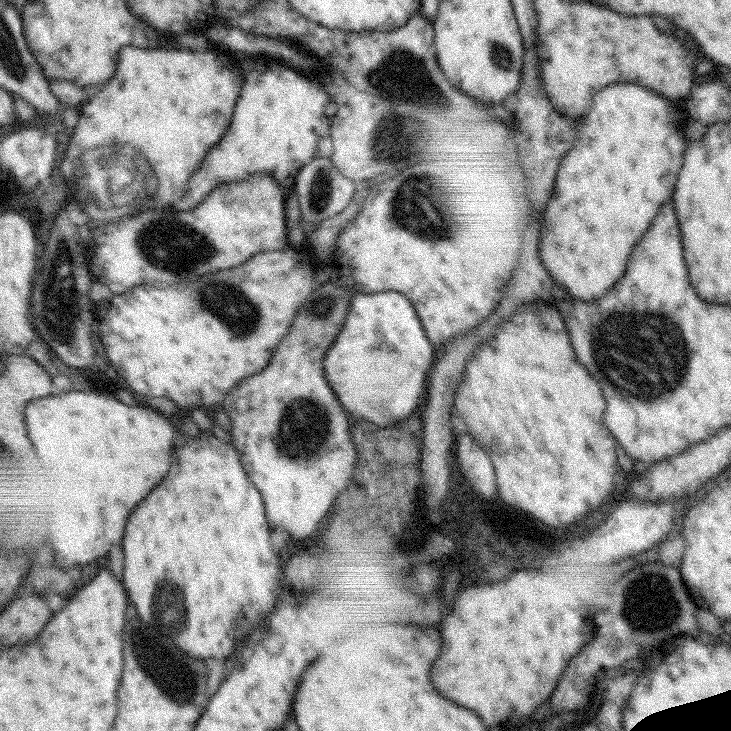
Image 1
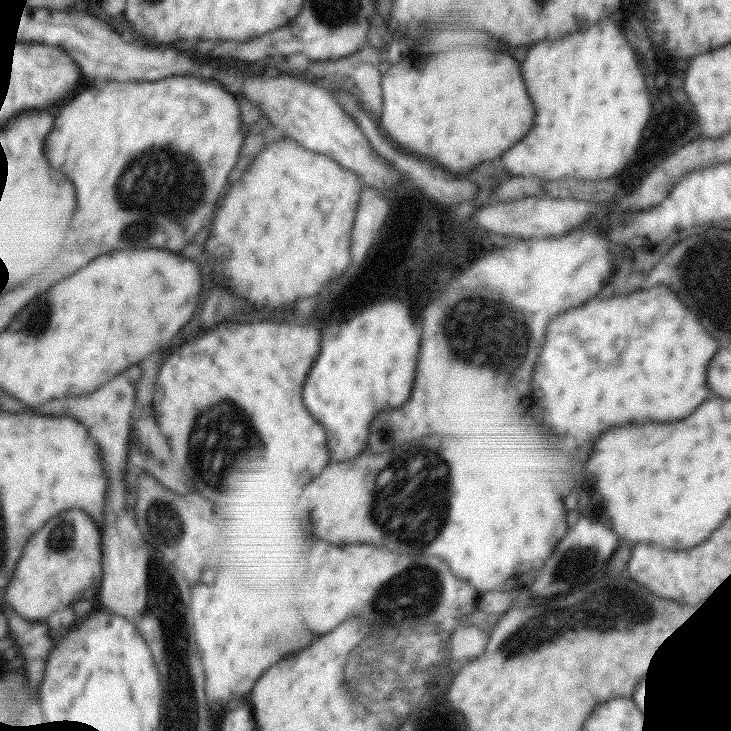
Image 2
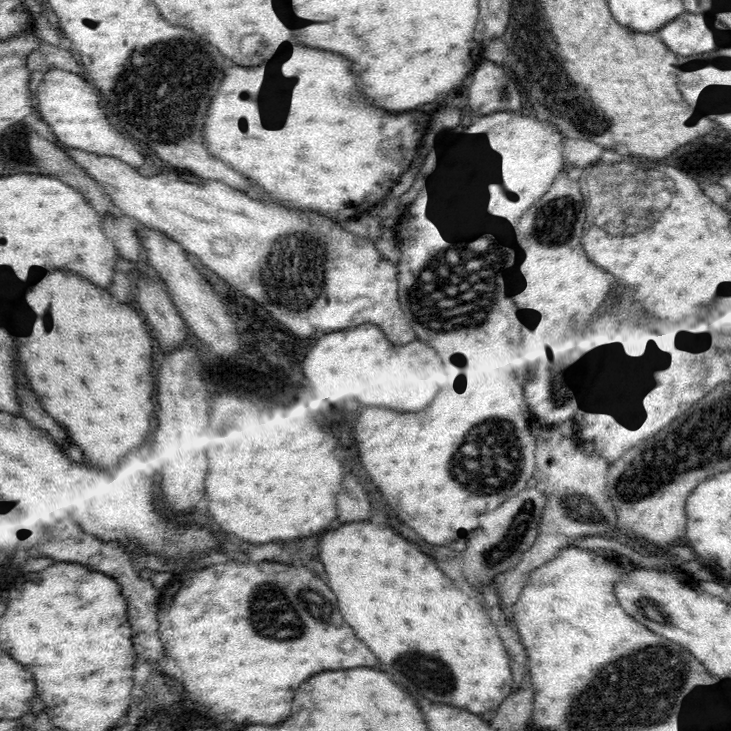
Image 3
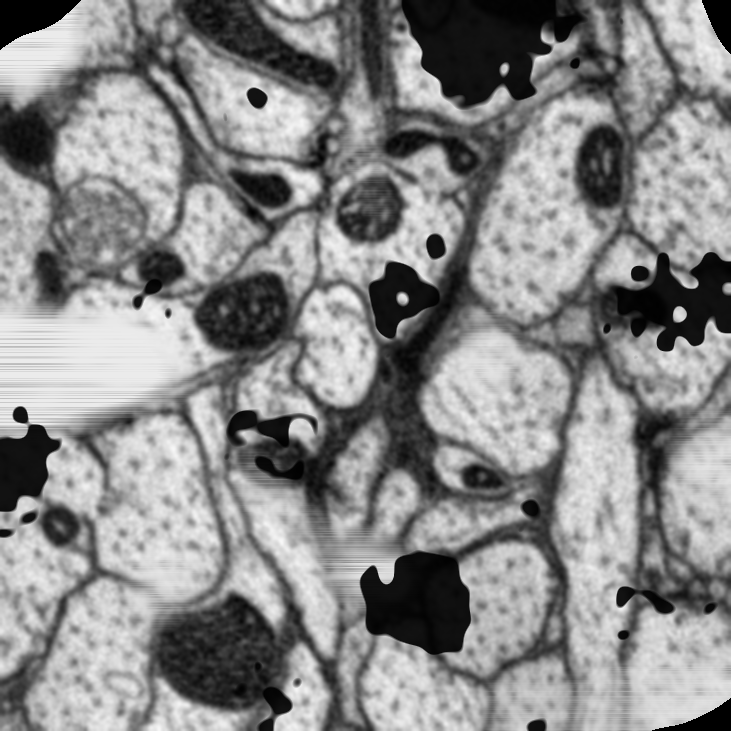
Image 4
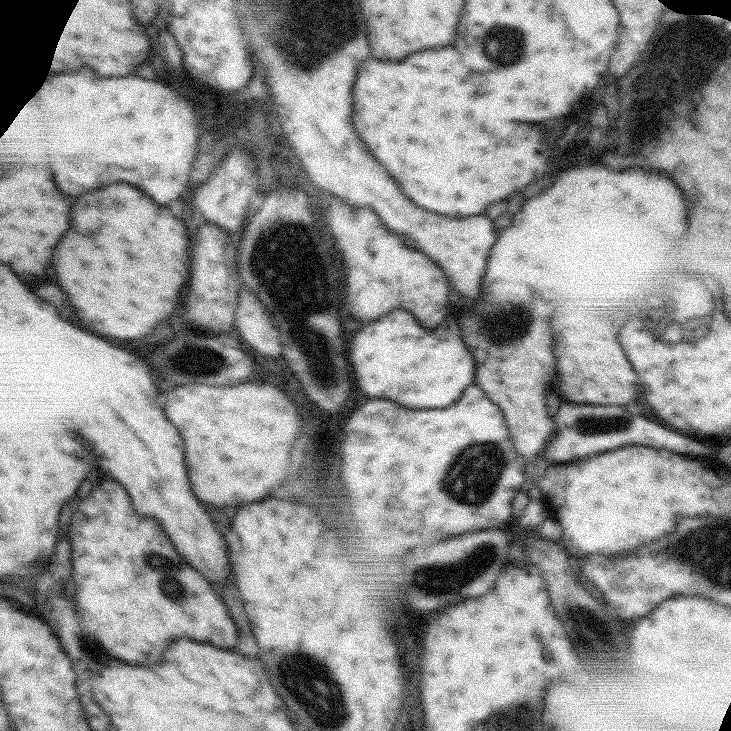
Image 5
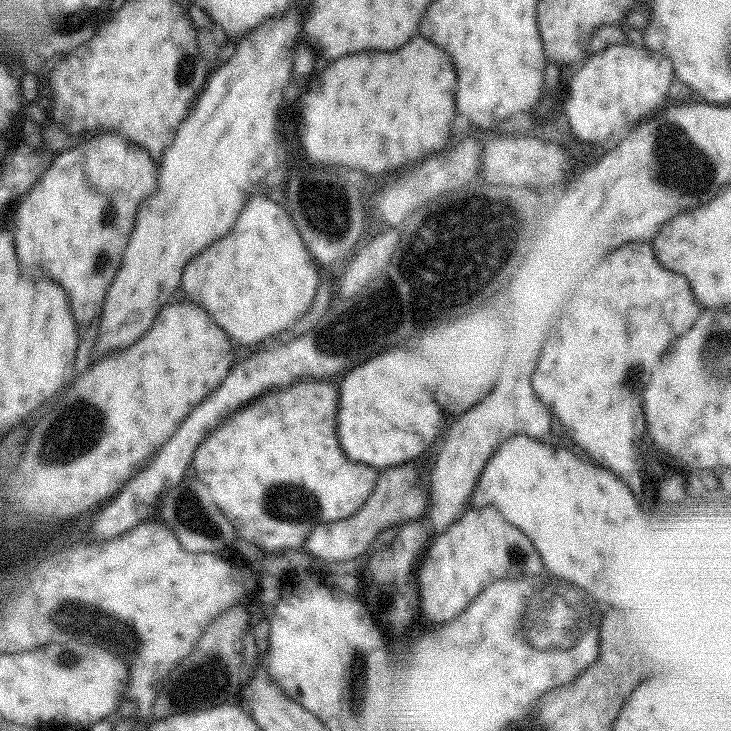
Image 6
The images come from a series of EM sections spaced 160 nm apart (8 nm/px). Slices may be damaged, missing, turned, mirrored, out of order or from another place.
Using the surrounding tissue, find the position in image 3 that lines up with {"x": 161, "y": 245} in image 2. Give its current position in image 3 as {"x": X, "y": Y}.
{"x": 329, "y": 584}

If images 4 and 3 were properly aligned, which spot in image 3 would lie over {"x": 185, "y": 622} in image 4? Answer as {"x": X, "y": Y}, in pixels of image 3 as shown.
{"x": 207, "y": 82}

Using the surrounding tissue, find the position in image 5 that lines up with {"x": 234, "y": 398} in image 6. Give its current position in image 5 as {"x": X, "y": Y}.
{"x": 346, "y": 490}

